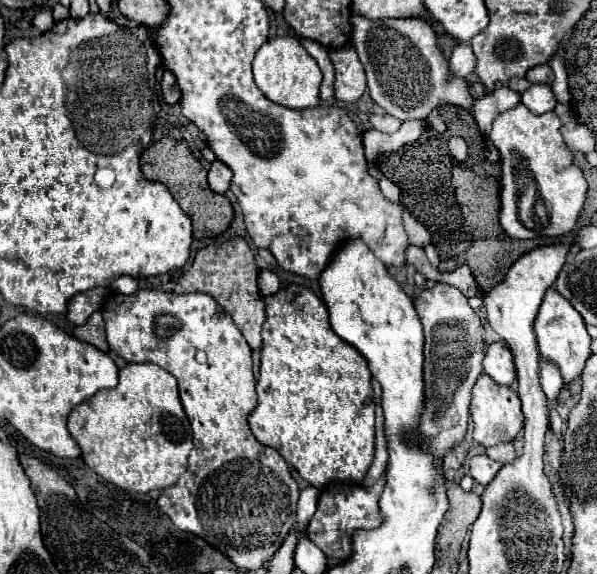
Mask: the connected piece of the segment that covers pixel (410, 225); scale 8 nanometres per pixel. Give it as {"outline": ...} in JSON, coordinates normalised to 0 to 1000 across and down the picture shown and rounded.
{"outline":[[[683,368],[673,371],[673,389],[677,389],[677,399],[683,406],[687,427],[697,427],[697,430],[720,427],[720,406],[717,406],[717,399],[710,392],[704,392]]]}

